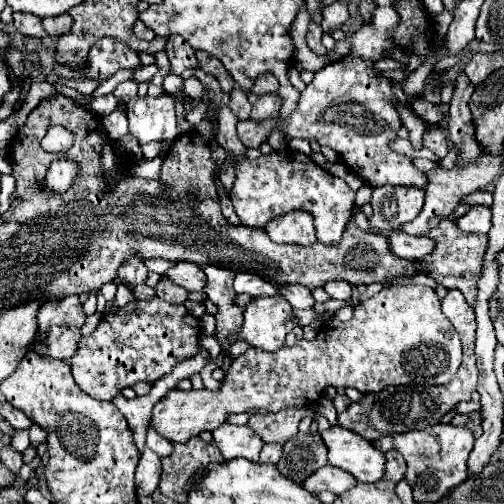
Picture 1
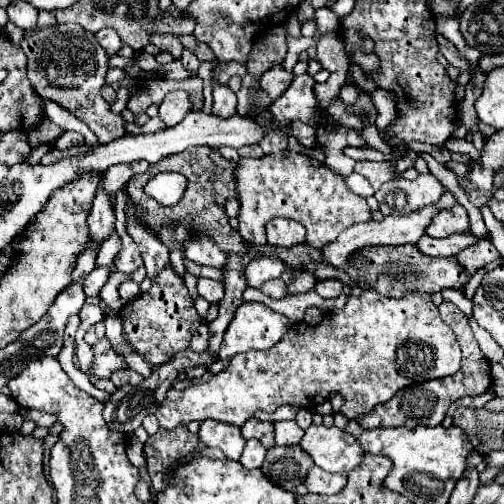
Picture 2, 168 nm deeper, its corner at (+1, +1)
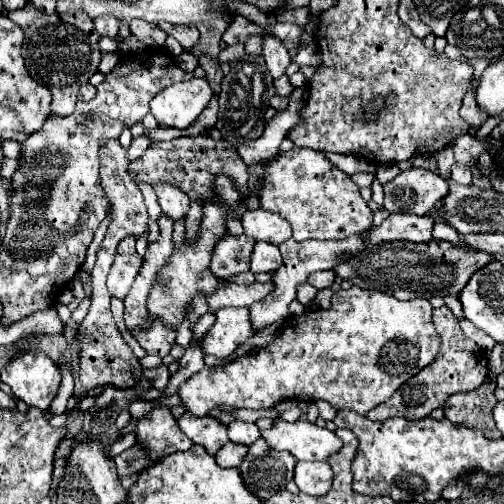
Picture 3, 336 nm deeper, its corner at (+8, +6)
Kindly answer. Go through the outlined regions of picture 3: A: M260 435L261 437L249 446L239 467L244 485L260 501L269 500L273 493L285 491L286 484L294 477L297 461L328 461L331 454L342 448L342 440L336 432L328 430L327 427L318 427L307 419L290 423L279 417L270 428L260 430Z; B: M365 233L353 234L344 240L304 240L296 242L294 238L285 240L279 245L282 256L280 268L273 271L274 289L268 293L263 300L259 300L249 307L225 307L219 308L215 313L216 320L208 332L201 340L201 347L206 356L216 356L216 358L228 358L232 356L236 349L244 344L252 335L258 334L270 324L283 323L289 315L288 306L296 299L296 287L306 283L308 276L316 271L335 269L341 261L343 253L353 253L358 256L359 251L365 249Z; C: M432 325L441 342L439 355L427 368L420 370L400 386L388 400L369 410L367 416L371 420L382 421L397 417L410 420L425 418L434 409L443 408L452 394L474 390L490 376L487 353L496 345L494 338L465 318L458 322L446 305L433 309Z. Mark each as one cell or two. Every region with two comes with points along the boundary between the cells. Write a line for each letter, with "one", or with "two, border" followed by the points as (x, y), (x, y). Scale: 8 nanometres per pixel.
A: two, border (260, 437), (272, 449), (287, 451), (297, 460)
B: two, border (249, 307), (248, 316), (253, 334)
C: two, border (458, 322), (459, 328), (463, 333), (487, 352)

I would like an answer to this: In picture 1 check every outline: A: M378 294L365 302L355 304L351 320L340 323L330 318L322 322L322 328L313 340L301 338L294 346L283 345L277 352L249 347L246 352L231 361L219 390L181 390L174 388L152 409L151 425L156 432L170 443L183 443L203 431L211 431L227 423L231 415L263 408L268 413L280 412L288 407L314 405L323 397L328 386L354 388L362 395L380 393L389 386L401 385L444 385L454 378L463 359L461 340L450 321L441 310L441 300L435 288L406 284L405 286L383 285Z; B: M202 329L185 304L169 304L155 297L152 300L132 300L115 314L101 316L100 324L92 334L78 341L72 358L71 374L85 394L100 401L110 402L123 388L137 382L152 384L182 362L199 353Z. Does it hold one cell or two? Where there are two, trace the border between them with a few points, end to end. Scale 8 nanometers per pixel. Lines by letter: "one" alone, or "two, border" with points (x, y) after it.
A: one
B: one

